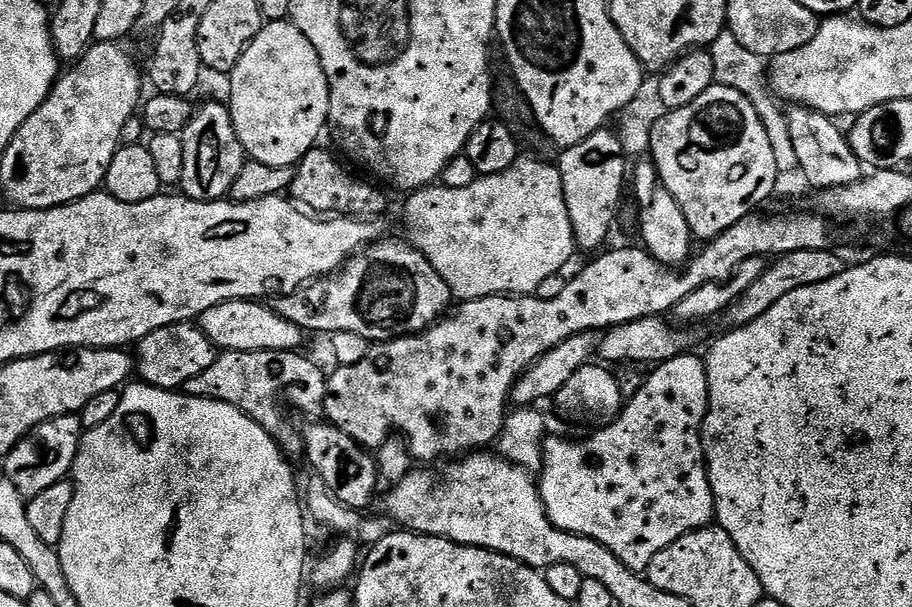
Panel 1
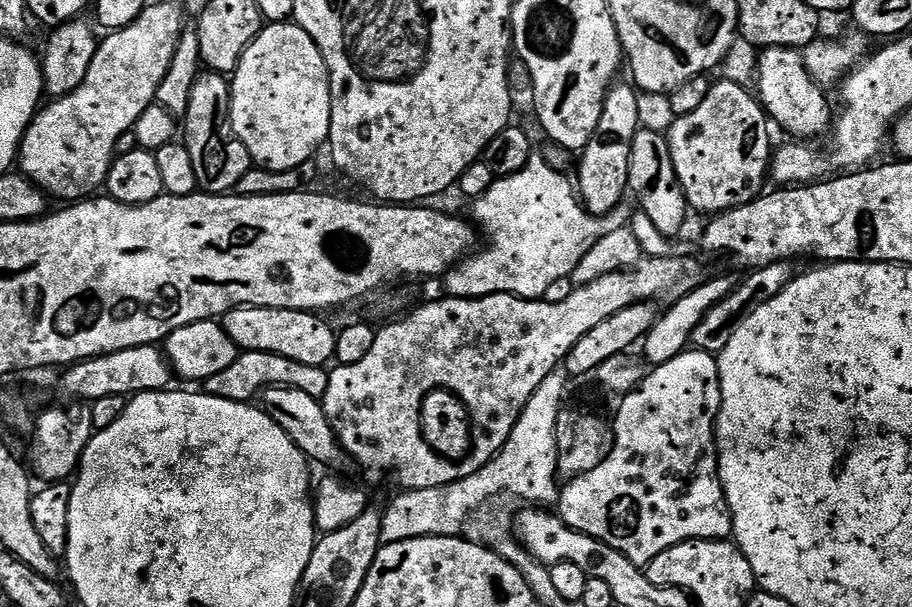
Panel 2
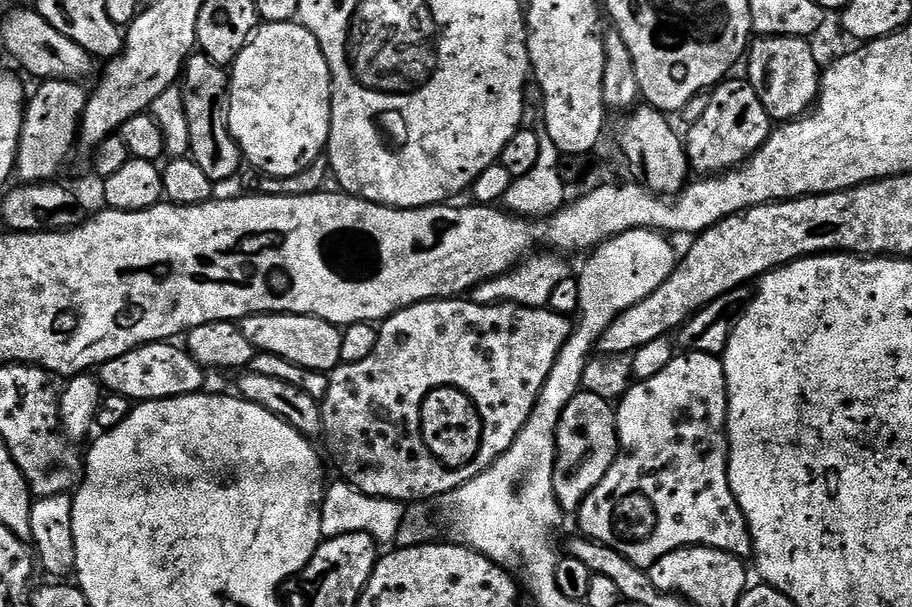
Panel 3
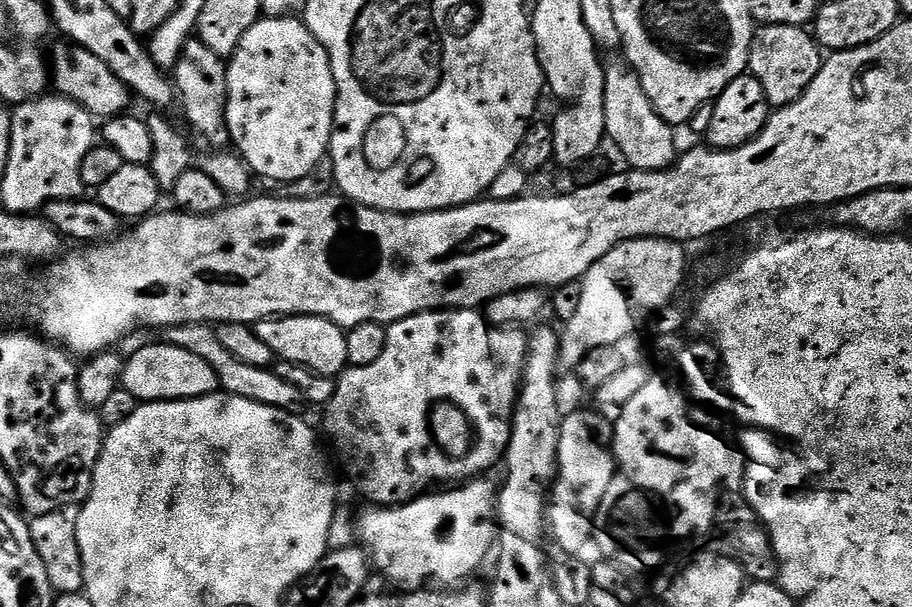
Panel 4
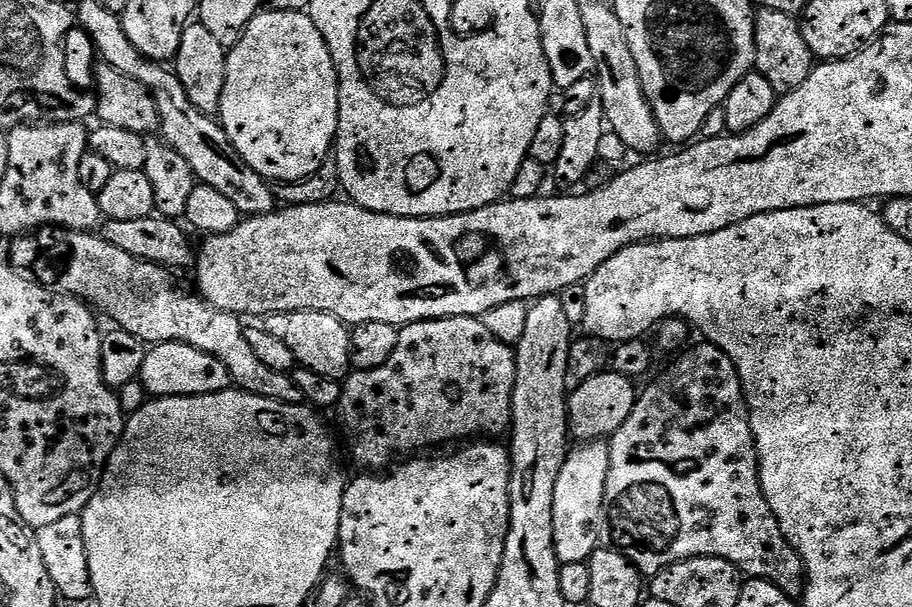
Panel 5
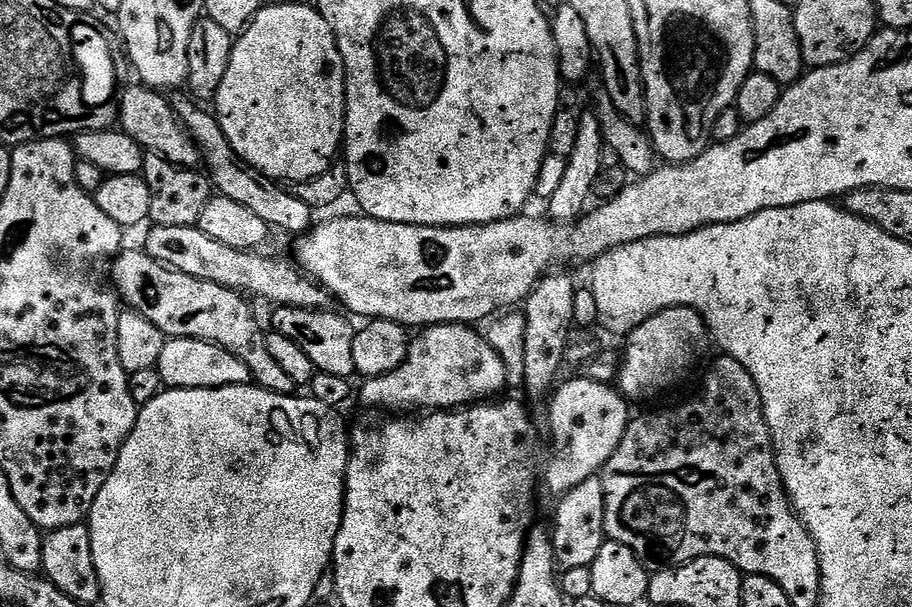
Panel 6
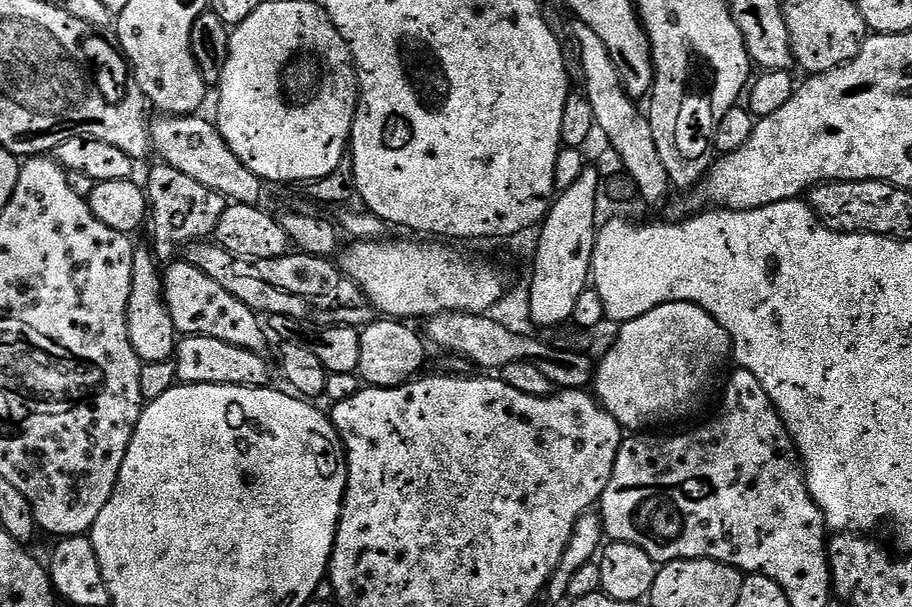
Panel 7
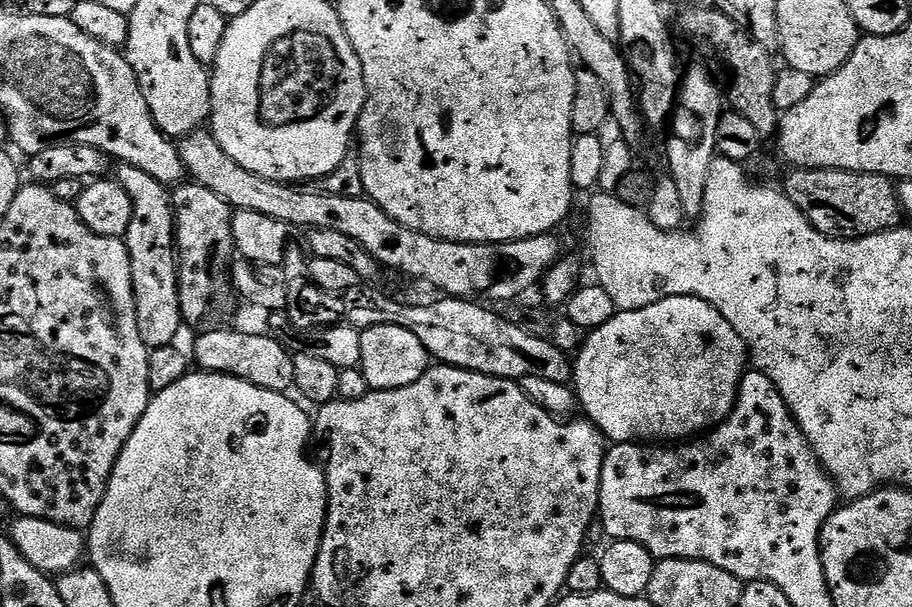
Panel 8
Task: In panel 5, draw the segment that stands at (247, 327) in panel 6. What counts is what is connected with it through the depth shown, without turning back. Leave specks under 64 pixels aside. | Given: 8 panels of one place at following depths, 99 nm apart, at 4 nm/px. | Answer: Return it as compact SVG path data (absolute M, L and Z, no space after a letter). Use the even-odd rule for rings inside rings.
M45 226L27 234L21 234L11 241L8 248L7 263L17 272L34 273L37 284L56 294L67 294L77 297L89 305L100 304L99 311L113 320L115 327L122 332L129 332L138 337L146 346L169 344L178 342L186 346L194 346L194 350L202 350L230 370L233 385L241 392L249 392L255 396L268 396L272 400L283 400L285 404L304 404L304 391L296 385L295 379L287 372L270 370L254 350L250 350L250 342L244 337L246 324L241 317L219 309L218 306L208 304L199 294L191 296L188 292L180 292L178 285L172 281L173 273L163 264L152 264L148 260L139 260L126 250L118 250L118 246L110 246L103 235L93 234L88 230L61 228L59 226Z

